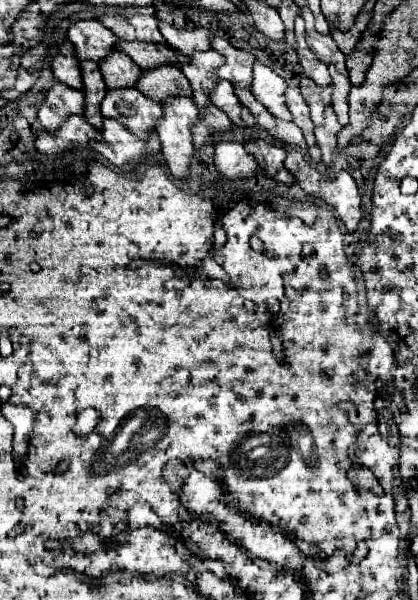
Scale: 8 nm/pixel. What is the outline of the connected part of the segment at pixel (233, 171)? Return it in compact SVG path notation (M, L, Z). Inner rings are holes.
M221 141L215 145L215 165L227 179L249 177L257 169L255 157L245 151L241 143Z

